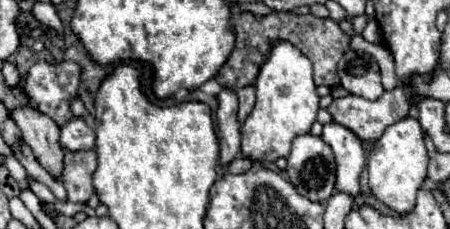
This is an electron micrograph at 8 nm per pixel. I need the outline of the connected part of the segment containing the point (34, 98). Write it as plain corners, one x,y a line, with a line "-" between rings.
63,60
59,64
47,64
47,62
35,64
29,70
27,86
25,86
27,106
41,112
41,114
47,114
59,126
67,124
71,120
71,116
73,116
71,114
71,100
77,98
79,84
81,84
81,70
83,68
77,62
69,62
69,60

